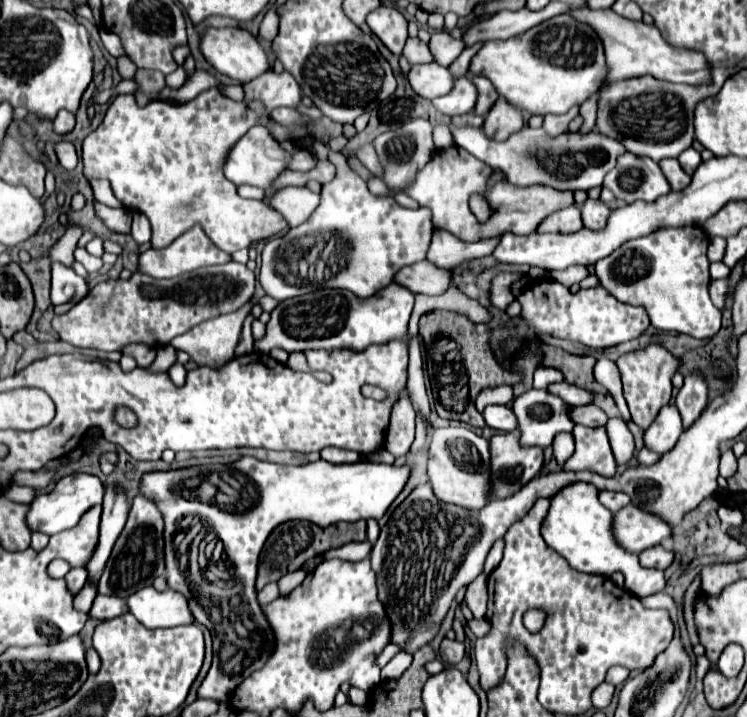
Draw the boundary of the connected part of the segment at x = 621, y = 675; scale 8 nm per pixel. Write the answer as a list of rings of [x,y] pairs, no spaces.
[[[613,666],[613,668],[607,670],[605,682],[617,686],[617,684],[623,684],[623,682],[627,680],[627,676],[629,676],[629,670],[627,670],[627,668],[623,668],[623,666]]]

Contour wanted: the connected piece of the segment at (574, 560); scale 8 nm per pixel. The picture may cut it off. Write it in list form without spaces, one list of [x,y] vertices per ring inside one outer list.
[[[573,482],[561,488],[557,494],[551,496],[551,506],[547,510],[547,516],[541,524],[541,534],[547,546],[551,546],[555,552],[563,554],[565,560],[571,564],[571,568],[585,572],[585,574],[599,574],[599,576],[611,576],[613,572],[623,572],[625,576],[625,588],[641,598],[649,594],[657,594],[665,588],[665,578],[661,570],[655,568],[643,568],[639,564],[637,554],[625,552],[613,538],[611,532],[611,520],[613,512],[609,512],[597,498],[599,490],[593,488],[587,482]]]

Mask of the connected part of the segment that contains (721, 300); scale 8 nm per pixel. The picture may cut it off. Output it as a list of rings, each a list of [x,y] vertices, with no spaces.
[[[711,280],[709,294],[711,294],[713,304],[723,310],[725,308],[725,300],[727,300],[727,280]]]

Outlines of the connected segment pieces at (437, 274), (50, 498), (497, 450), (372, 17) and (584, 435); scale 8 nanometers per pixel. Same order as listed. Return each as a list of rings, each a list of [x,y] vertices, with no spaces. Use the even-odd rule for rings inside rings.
[[[421,260],[409,266],[403,266],[395,274],[395,282],[409,288],[415,294],[443,294],[447,290],[447,284],[451,282],[451,272],[437,268],[435,264]]]
[[[71,474],[71,476],[63,476],[57,480],[55,488],[49,492],[49,494],[41,494],[33,500],[31,504],[31,510],[27,514],[27,524],[31,530],[41,530],[49,536],[61,532],[61,530],[67,530],[67,528],[73,528],[79,518],[95,504],[101,504],[103,502],[103,484],[97,476],[93,474]]]
[[[519,432],[495,434],[489,440],[491,454],[491,492],[489,500],[507,498],[529,480],[533,480],[543,466],[543,448],[519,446]]]
[[[381,4],[367,16],[367,26],[377,34],[377,38],[393,52],[401,54],[403,44],[407,40],[407,20],[403,14],[387,4]]]
[[[575,424],[575,452],[569,460],[565,460],[563,470],[589,470],[599,476],[615,474],[615,458],[607,440],[605,426],[589,428],[583,424]]]

